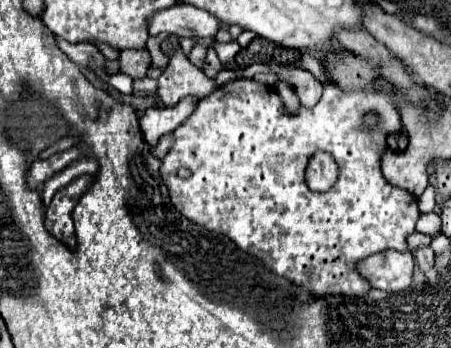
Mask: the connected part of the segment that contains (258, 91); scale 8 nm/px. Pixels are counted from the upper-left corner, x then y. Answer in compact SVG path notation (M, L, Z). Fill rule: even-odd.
M243 78L199 100L189 120L175 130L177 140L163 158L161 176L181 214L203 228L229 236L241 250L259 258L275 274L285 276L317 296L361 296L371 290L371 286L357 274L355 262L389 248L399 252L409 250L407 236L415 230L421 214L417 200L407 190L391 186L381 174L381 154L387 148L385 138L399 130L399 114L383 94L341 92L337 86L325 86L321 100L313 108L301 106L291 114L273 86ZM369 112L377 114L377 124L371 128L363 122L363 116ZM317 150L329 152L339 164L339 180L327 192L313 192L305 184L305 166ZM179 168L189 168L191 178L181 180L177 176Z

